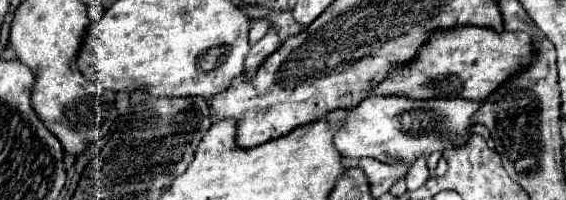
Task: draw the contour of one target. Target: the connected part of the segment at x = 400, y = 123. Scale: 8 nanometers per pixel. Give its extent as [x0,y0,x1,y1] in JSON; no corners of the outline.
[325,96,481,164]

